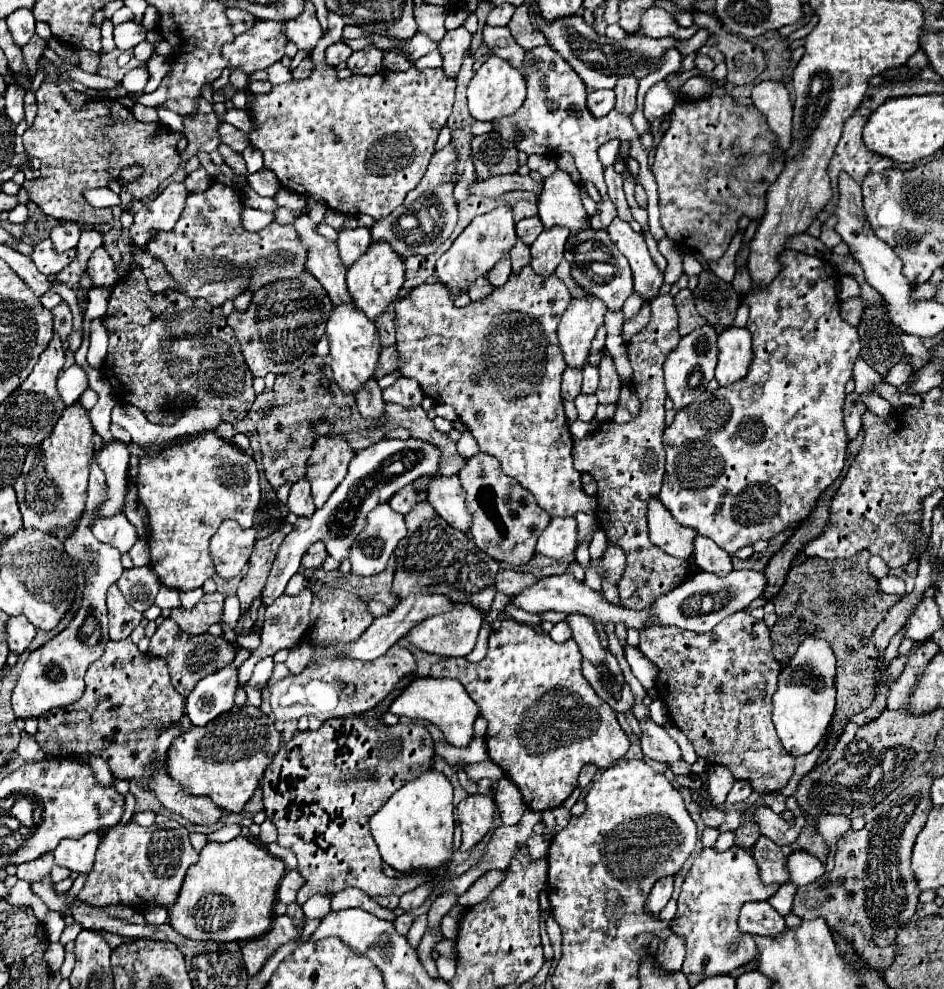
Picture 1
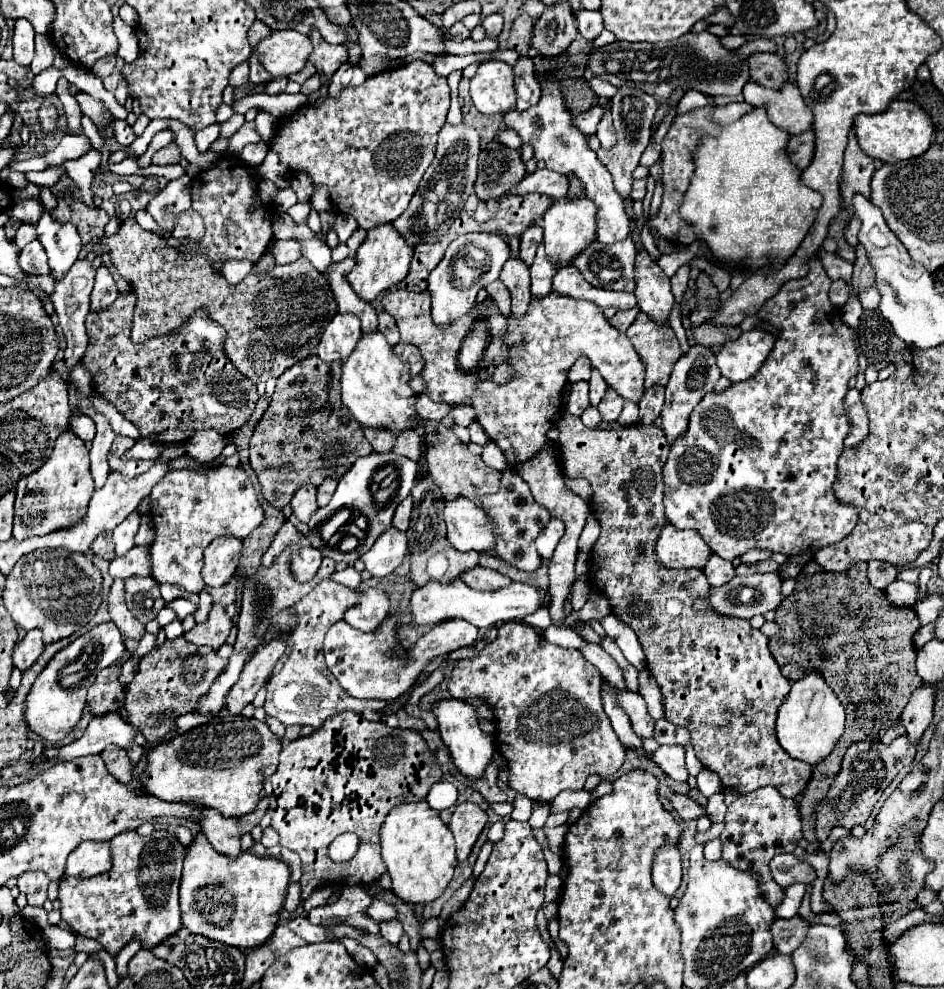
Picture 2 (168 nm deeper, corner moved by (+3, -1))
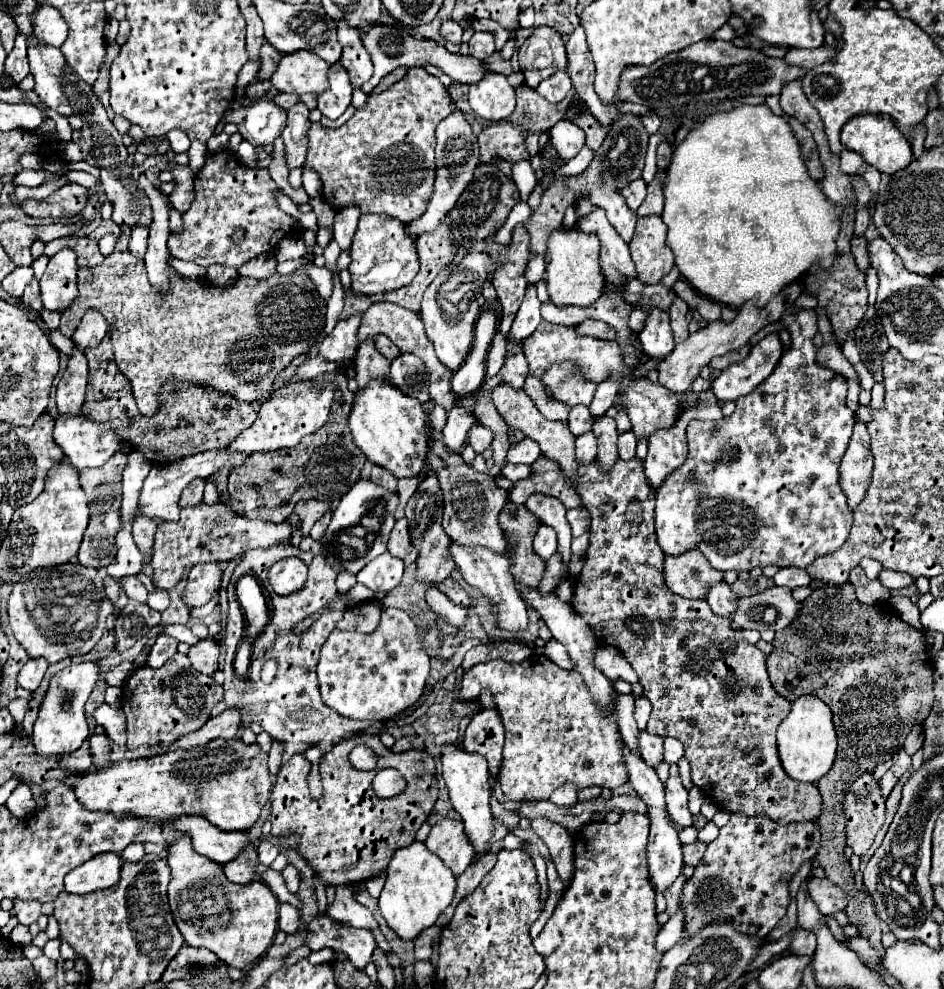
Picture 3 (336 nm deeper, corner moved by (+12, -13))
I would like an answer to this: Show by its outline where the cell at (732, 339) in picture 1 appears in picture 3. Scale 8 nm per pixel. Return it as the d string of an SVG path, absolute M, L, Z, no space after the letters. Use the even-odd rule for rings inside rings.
M768 334L758 344L750 348L750 354L742 362L734 362L712 380L712 392L720 402L738 400L740 396L752 392L762 380L766 380L778 358L782 354L782 344L778 334Z

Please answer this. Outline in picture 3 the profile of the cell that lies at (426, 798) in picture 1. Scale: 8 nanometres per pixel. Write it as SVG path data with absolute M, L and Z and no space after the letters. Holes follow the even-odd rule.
M414 840L410 846L396 848L386 868L386 874L386 884L378 898L380 912L388 926L402 940L414 940L424 928L432 926L438 914L452 902L456 876L442 862L442 858L432 854L420 840Z

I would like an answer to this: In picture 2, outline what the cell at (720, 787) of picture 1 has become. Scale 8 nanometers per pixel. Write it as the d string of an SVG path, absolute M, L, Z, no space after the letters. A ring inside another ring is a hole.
M715 794L709 798L709 804L706 806L707 816L711 822L723 822L725 812L727 812L727 804L723 802L723 794Z

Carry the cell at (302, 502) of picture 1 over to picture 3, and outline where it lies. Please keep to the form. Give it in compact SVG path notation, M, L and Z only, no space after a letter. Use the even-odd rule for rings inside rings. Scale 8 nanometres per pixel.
M300 500L296 502L294 506L294 512L298 514L300 518L300 524L298 524L298 530L300 534L306 538L310 534L310 528L314 526L314 522L324 514L324 510L328 510L330 504L326 502L320 502L320 500Z

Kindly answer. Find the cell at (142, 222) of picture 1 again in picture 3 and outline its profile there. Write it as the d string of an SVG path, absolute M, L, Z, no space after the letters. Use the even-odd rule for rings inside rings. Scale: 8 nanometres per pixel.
M134 226L130 236L130 248L134 254L146 252L146 238L148 238L148 226Z

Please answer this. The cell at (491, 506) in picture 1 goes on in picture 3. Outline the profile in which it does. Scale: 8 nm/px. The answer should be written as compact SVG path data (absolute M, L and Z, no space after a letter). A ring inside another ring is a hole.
M508 502L498 516L498 524L510 540L510 546L506 546L504 554L512 562L510 572L514 580L536 588L544 574L544 560L540 560L540 556L536 556L532 550L532 538L540 526L540 520L528 512L526 506Z

